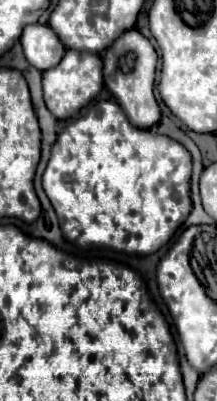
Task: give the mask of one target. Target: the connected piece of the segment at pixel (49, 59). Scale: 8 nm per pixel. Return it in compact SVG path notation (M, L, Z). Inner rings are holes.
M29 24L23 28L21 46L27 62L37 70L57 66L65 54L65 46L47 24Z

